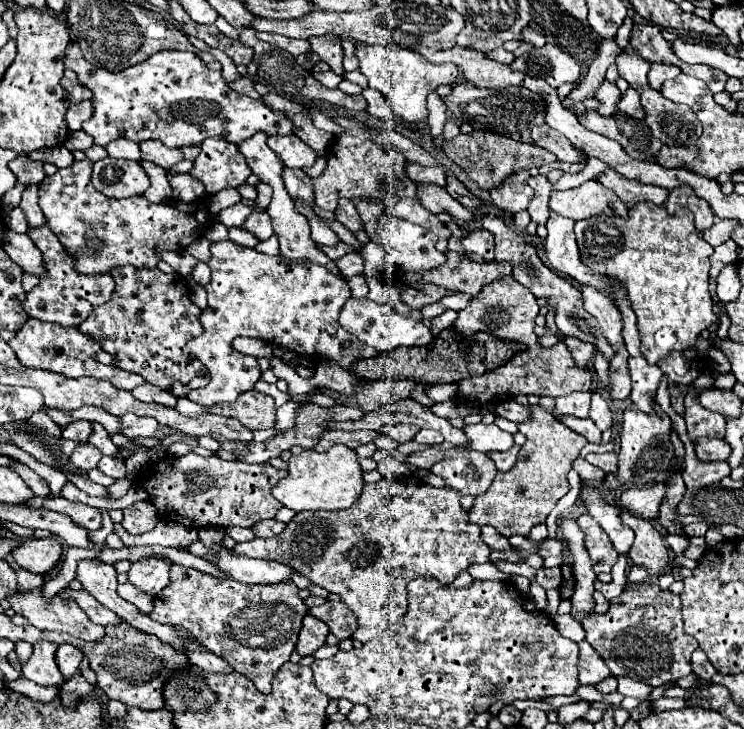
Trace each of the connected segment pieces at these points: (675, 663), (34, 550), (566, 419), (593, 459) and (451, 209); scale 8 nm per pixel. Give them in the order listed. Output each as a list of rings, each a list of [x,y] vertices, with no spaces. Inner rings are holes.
[[[655,581],[629,585],[617,599],[611,601],[605,613],[589,615],[589,619],[583,621],[583,629],[587,631],[587,641],[603,657],[605,665],[613,675],[625,675],[635,681],[643,681],[651,687],[657,687],[667,681],[687,677],[691,673],[691,653],[697,649],[697,641],[683,631],[679,595],[663,591]]]
[[[55,537],[47,539],[25,539],[21,547],[13,549],[13,559],[19,567],[31,573],[47,573],[53,569],[63,555],[63,545]]]
[[[559,415],[557,419],[561,419],[561,423],[569,425],[579,435],[583,435],[587,441],[591,441],[591,443],[599,443],[601,441],[601,431],[597,429],[597,425],[591,419],[577,419],[573,415]]]
[[[609,451],[609,453],[589,453],[585,459],[591,465],[601,467],[605,473],[613,473],[615,467],[617,467],[617,453],[615,451]]]
[[[419,185],[417,193],[421,199],[421,205],[431,209],[431,213],[449,213],[453,221],[461,221],[461,223],[475,221],[475,215],[469,209],[465,209],[457,199],[453,199],[443,187]]]

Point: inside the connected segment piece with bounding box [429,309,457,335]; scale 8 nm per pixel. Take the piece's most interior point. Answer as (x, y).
(445, 320)

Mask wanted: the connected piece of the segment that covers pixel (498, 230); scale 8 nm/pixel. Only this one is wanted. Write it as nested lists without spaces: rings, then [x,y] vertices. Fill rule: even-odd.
[[[483,215],[483,229],[487,229],[489,233],[495,235],[495,261],[509,261],[513,267],[513,277],[525,285],[535,297],[545,297],[549,307],[555,307],[555,323],[561,329],[561,333],[565,335],[573,335],[579,337],[583,341],[593,343],[599,351],[603,351],[605,359],[609,361],[613,355],[611,345],[607,343],[607,339],[603,339],[601,335],[601,327],[597,327],[597,319],[593,319],[593,315],[589,315],[583,305],[581,305],[581,291],[569,283],[567,279],[563,279],[561,275],[557,275],[553,269],[549,269],[535,253],[533,245],[527,243],[521,235],[517,235],[513,229],[509,229],[499,217],[495,215]]]

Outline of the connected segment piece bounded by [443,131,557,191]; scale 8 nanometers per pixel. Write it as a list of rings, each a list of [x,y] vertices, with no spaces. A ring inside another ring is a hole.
[[[473,131],[469,135],[461,133],[461,135],[445,141],[443,151],[485,191],[491,191],[493,187],[501,185],[501,181],[505,181],[515,171],[529,171],[533,167],[541,167],[545,163],[557,161],[557,157],[551,151],[547,151],[535,143],[521,143],[521,141],[501,137],[501,135],[489,133],[489,131]]]

